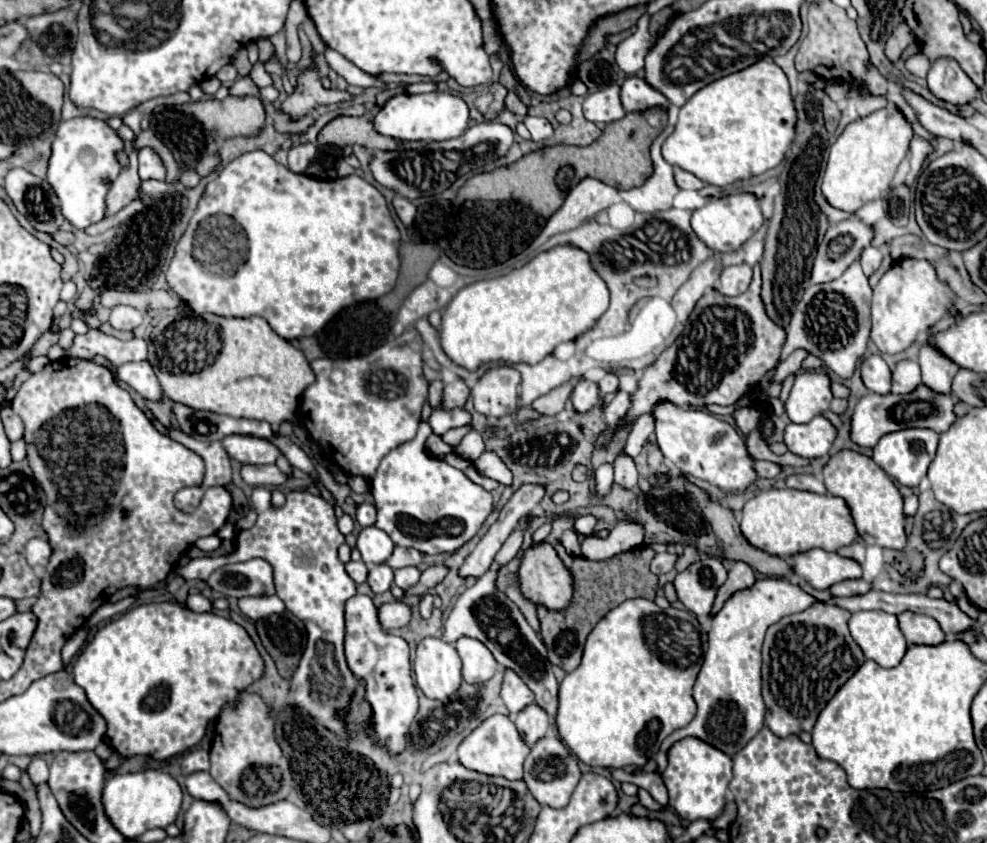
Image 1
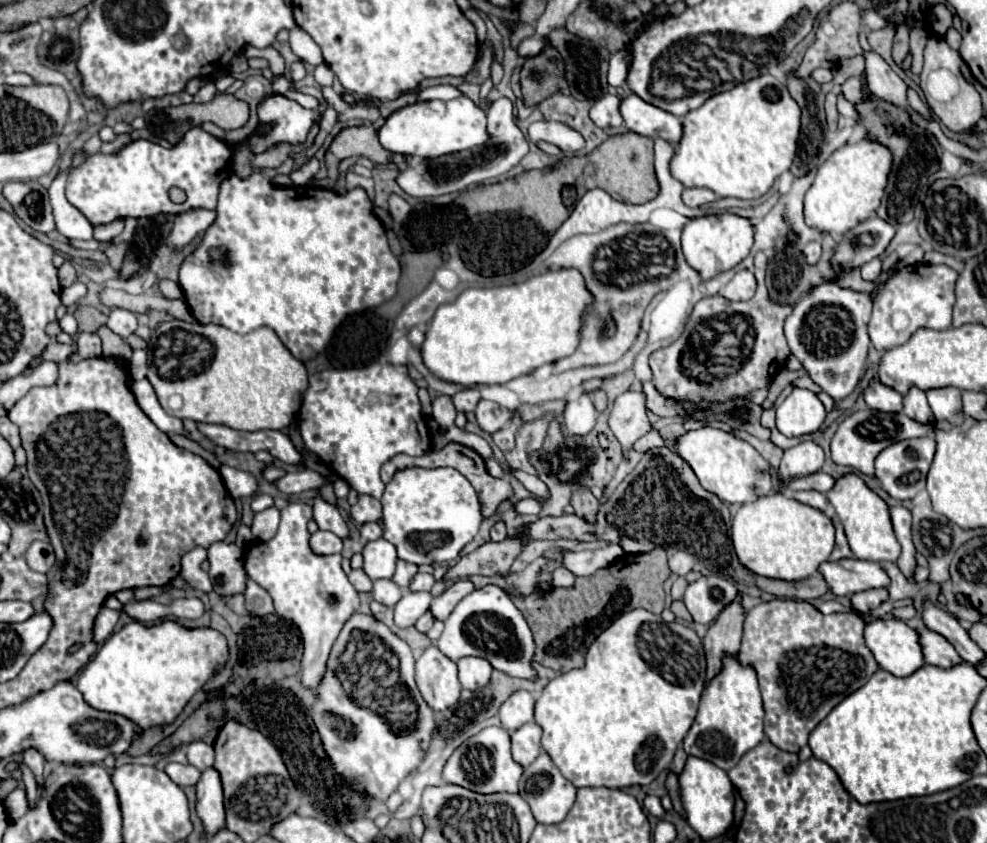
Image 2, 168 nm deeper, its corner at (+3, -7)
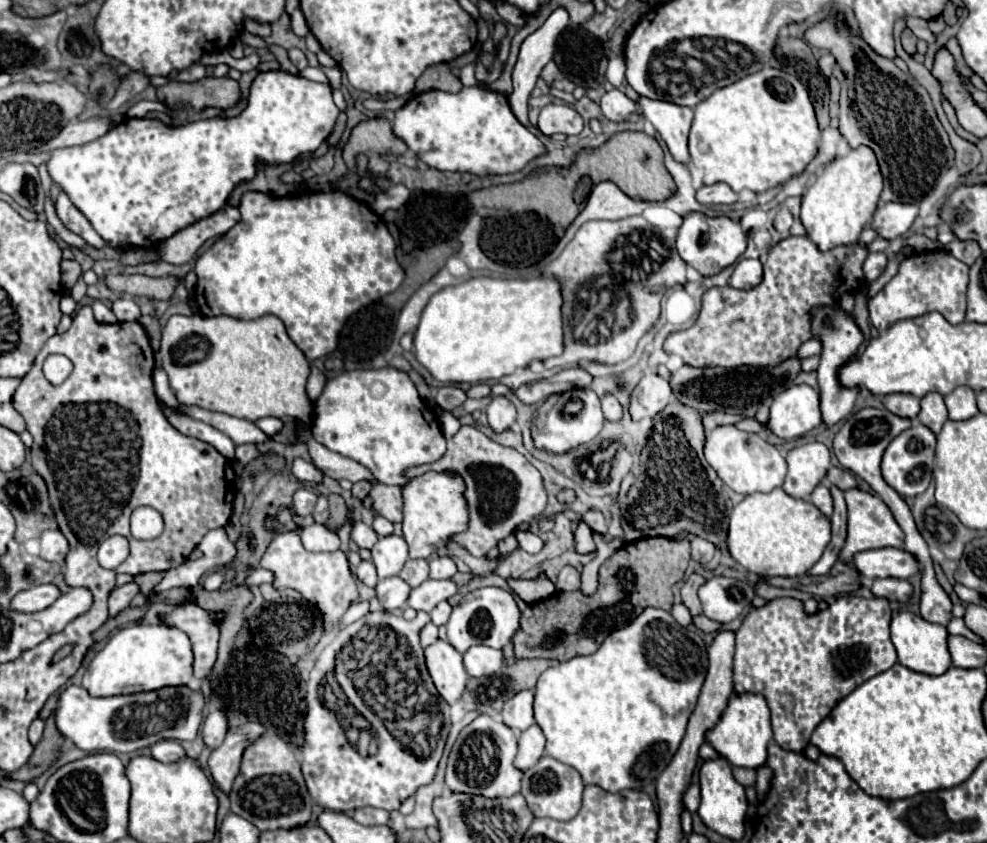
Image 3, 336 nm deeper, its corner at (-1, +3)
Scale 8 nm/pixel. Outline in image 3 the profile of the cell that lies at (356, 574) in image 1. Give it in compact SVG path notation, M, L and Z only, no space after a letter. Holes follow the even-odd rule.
M361 561L359 567L355 569L355 575L359 581L363 581L369 587L377 585L377 573L375 573L375 565L371 561Z

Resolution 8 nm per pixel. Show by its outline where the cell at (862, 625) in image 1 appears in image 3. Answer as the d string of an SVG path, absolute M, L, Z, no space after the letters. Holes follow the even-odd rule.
M901 611L891 619L889 631L891 631L891 643L895 645L897 651L897 661L901 665L927 675L941 675L951 667L951 657L947 651L947 629L943 625L923 621L923 617L915 613Z

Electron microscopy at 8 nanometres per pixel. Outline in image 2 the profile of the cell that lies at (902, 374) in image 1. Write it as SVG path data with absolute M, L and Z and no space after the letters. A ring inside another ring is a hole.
M911 387L911 391L903 397L903 413L917 421L917 423L925 423L925 425L931 425L933 431L937 429L937 419L927 403L927 397L925 397L925 391L919 391L917 387Z

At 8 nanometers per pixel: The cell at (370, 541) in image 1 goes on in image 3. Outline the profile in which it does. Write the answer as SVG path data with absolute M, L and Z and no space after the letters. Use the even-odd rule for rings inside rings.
M399 535L381 537L375 545L375 549L371 549L371 553L373 553L373 563L377 567L379 579L397 575L401 571L401 567L405 565L405 561L409 559L407 543Z

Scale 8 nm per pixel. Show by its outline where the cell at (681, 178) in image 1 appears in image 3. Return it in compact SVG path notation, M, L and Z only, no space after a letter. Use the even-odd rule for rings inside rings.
M713 183L713 185L703 185L701 189L697 189L697 201L703 203L703 205L735 203L737 193L725 183Z

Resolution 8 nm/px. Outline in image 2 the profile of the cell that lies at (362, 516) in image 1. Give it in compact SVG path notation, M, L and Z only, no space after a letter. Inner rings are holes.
M365 523L363 527L359 527L359 533L365 541L375 541L383 537L383 529L379 523Z

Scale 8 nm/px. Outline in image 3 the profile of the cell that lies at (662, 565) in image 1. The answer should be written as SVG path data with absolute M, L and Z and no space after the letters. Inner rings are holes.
M691 537L691 559L697 561L699 565L707 565L715 555L715 547L701 539L701 537Z

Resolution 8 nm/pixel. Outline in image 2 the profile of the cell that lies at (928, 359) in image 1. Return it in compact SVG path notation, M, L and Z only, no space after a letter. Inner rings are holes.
M945 387L939 391L927 391L929 405L939 421L947 421L951 425L961 425L965 419L961 391L955 387Z

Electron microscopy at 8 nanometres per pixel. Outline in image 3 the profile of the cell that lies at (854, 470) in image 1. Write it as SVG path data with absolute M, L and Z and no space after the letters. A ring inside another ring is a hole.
M853 487L845 491L845 501L849 509L849 527L847 527L847 541L841 549L841 557L849 561L855 553L867 551L867 549L881 549L881 547L903 547L903 531L899 529L897 521L893 519L893 513L883 505L883 499L875 493L863 491L859 487Z

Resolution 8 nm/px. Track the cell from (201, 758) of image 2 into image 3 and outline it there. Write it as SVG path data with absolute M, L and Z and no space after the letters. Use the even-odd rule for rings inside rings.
M211 709L211 713L205 717L203 725L201 725L201 737L205 747L209 749L217 749L227 733L227 719L225 713L219 709Z

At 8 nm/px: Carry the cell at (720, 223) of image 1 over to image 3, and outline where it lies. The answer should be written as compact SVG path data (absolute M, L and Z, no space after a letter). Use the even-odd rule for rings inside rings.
M689 213L683 217L683 225L677 235L677 251L681 259L695 267L701 275L715 275L721 269L733 265L747 249L747 233L739 221L729 217L705 217L703 213Z

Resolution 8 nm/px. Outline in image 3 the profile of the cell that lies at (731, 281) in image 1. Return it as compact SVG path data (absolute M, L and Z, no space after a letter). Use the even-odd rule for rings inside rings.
M741 259L735 265L735 271L729 279L729 285L735 289L753 289L763 279L763 267L759 259Z

